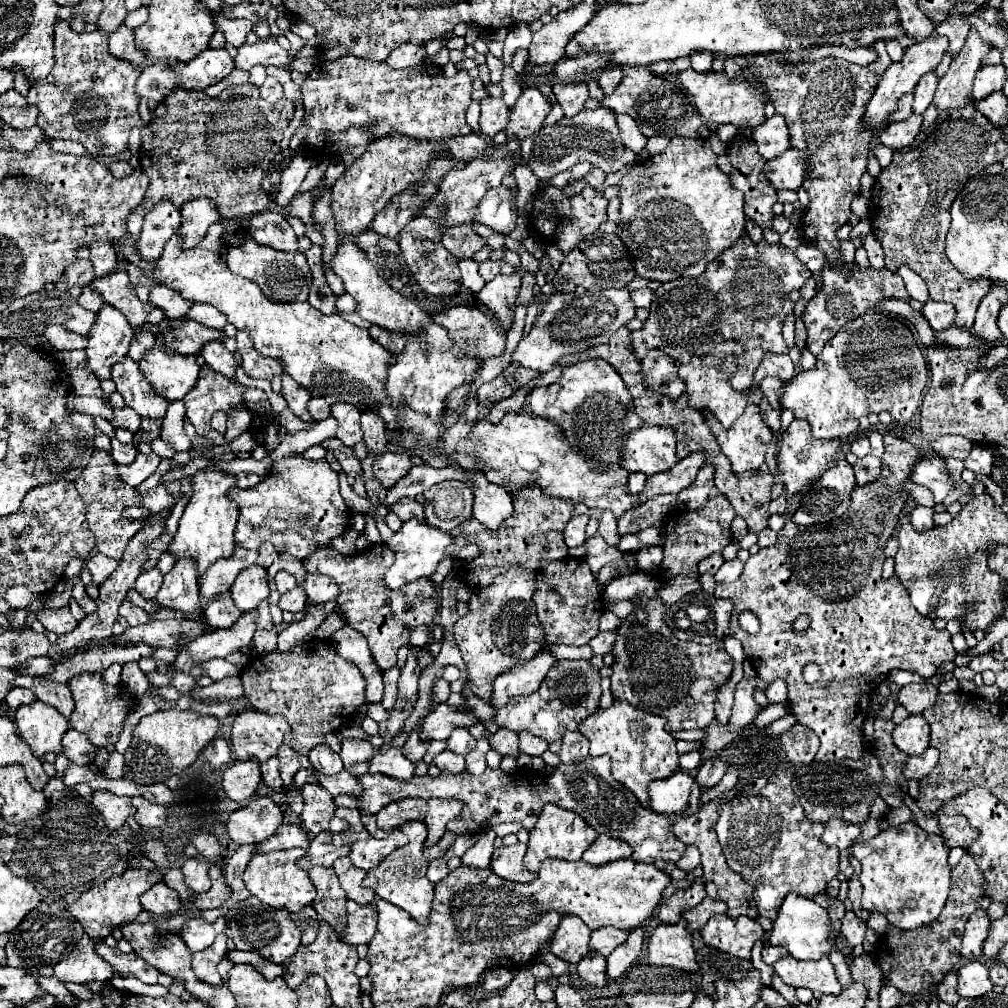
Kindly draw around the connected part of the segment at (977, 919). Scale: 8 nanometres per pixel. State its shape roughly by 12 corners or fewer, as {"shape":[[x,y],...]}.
{"shape":[[978,909],[968,919],[960,955],[982,955],[990,917]]}

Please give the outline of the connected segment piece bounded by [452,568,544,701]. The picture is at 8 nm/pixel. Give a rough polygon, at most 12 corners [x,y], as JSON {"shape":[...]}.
{"shape":[[511,568],[478,589],[452,629],[470,689],[544,645],[536,573]]}

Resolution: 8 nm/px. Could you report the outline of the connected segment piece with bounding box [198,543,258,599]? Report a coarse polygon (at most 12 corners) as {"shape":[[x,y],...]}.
{"shape":[[236,543],[198,577],[200,599],[226,593],[240,569],[256,563],[258,551]]}

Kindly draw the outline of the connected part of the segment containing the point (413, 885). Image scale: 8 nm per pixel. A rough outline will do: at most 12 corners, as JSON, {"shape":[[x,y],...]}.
{"shape":[[422,821],[400,827],[410,841],[370,869],[364,887],[426,925],[434,885],[422,853]]}

